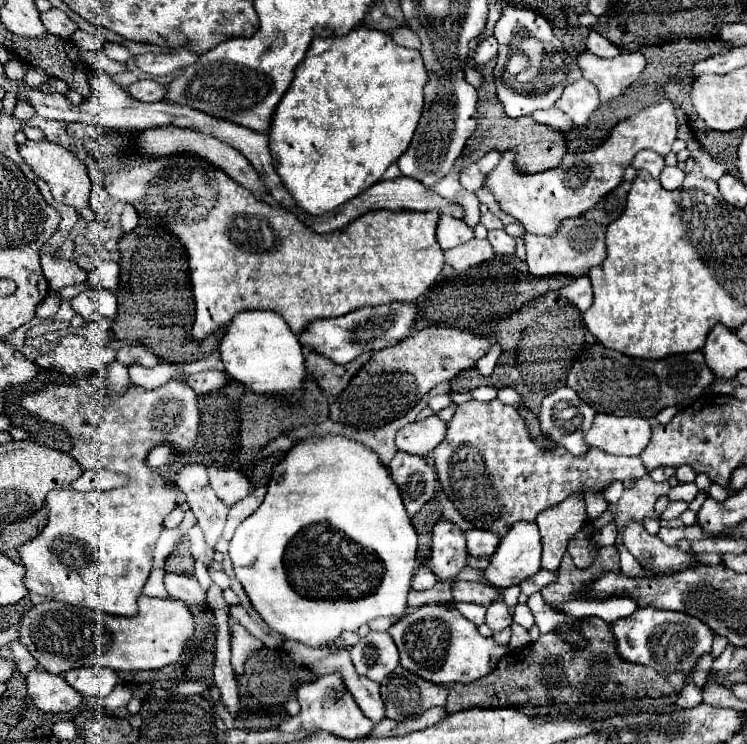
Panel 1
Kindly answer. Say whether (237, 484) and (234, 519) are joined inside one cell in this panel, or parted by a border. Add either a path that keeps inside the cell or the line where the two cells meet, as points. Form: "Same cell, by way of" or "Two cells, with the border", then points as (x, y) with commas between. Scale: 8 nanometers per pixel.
Two cells, with the border (230, 506), (250, 496), (259, 485)

